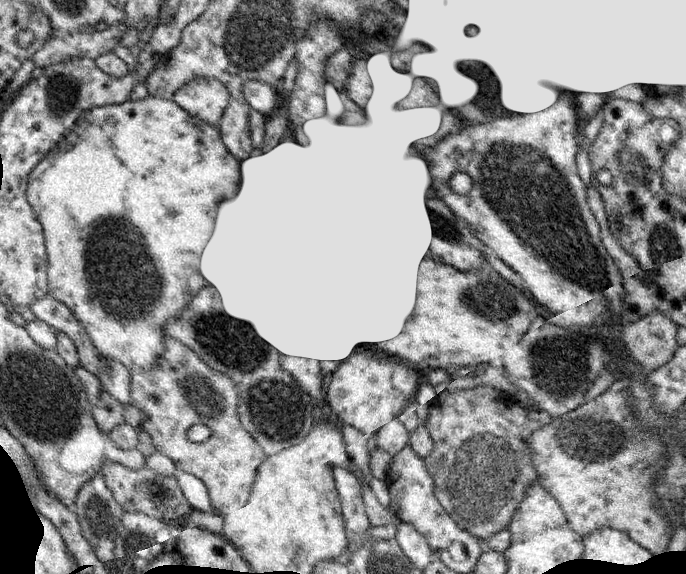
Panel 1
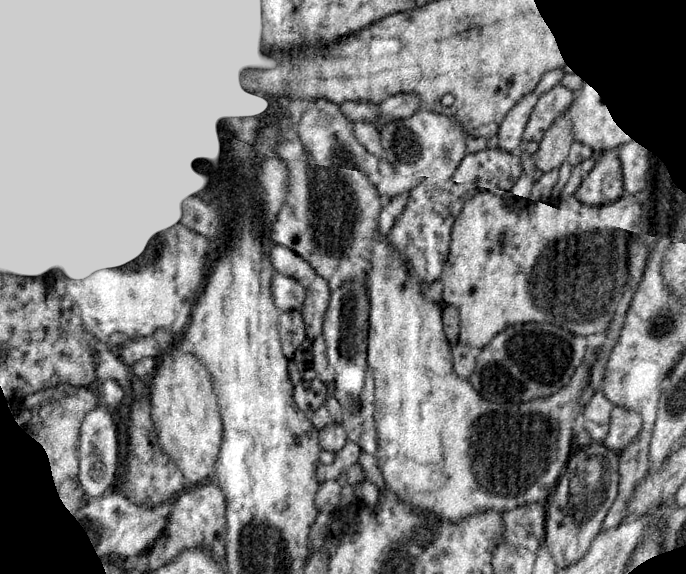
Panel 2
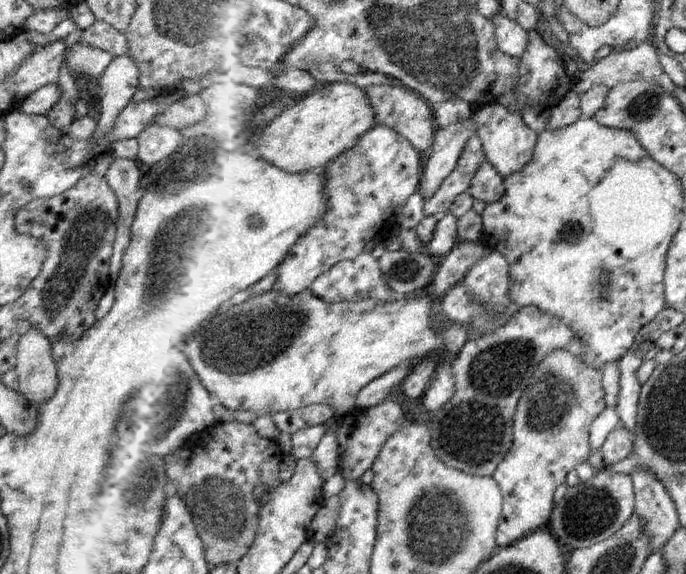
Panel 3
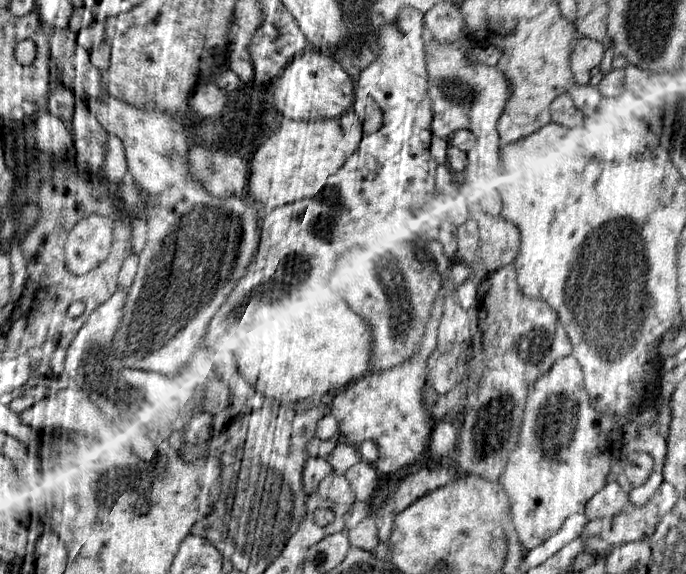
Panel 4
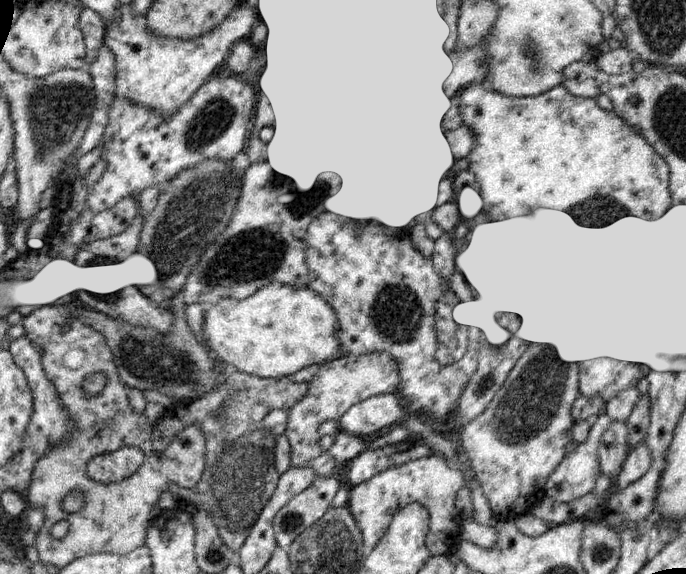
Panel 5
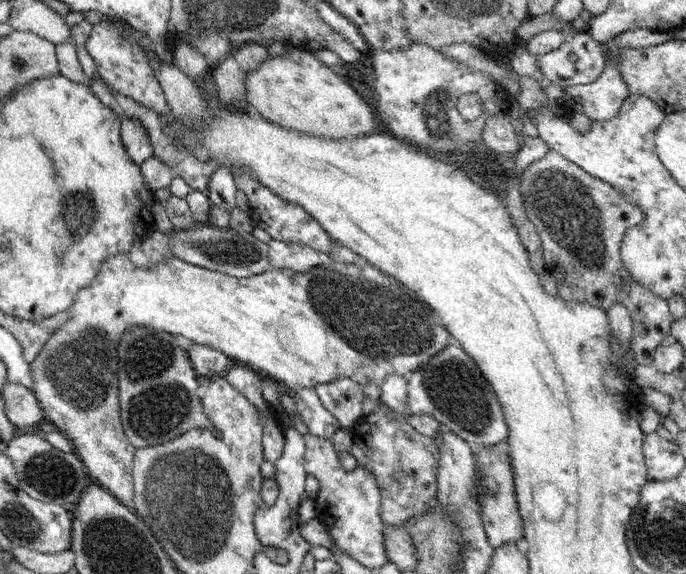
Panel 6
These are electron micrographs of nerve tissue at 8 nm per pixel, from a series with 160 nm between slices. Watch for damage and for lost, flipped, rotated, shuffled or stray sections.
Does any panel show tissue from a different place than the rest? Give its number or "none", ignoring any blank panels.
none

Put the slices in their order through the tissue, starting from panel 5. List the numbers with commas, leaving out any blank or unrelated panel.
5, 4, 1, 3, 6, 2

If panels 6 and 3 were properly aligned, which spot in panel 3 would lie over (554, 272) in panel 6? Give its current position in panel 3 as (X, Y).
(90, 291)

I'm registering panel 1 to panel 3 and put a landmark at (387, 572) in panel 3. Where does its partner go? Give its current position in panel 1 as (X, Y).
(329, 548)

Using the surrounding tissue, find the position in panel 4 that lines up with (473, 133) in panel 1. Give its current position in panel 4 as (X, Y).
(242, 188)

